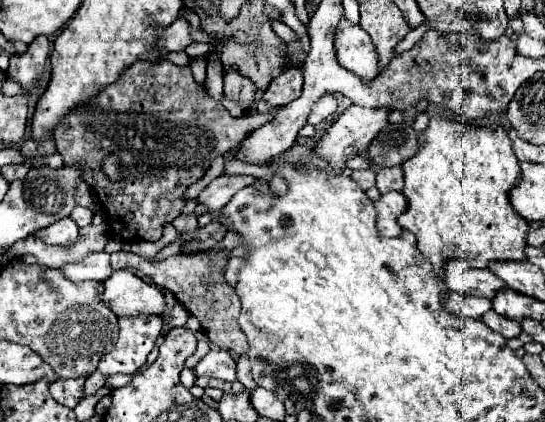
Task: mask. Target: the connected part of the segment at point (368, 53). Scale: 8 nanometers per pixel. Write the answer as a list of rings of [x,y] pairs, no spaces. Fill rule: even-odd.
[[[341,18],[335,32],[335,48],[339,64],[363,78],[363,82],[371,82],[379,76],[379,56],[375,54],[369,34],[361,26],[353,26],[347,18]]]

